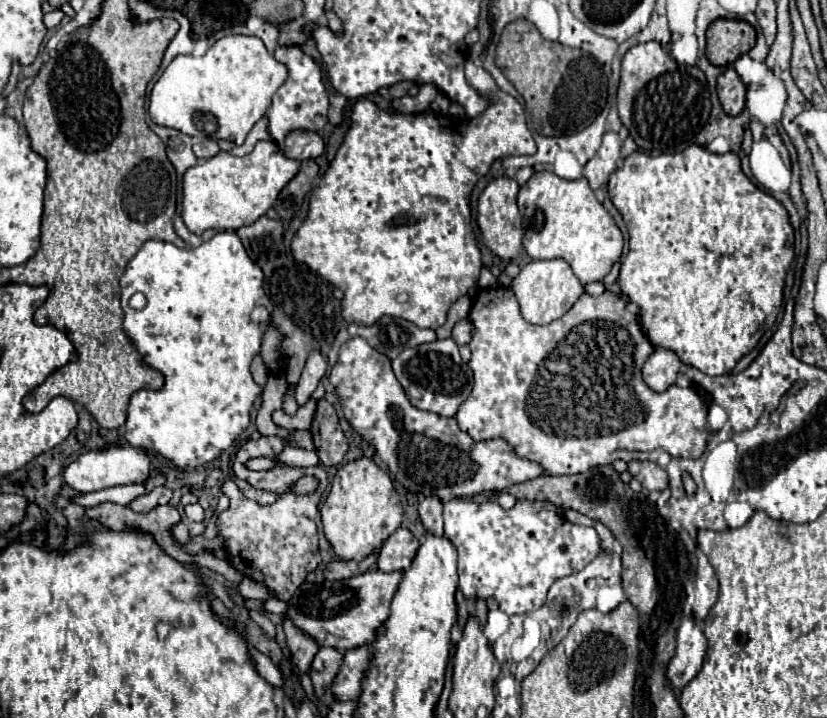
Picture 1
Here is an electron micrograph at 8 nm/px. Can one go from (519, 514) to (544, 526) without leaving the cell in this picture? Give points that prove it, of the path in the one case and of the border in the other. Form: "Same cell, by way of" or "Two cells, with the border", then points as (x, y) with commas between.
Same cell, by way of (531, 522)

